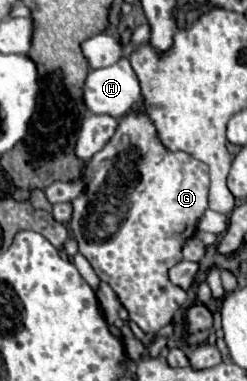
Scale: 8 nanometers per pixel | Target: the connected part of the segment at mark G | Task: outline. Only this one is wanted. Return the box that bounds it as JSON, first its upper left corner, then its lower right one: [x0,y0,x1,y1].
[71,112,209,334]

